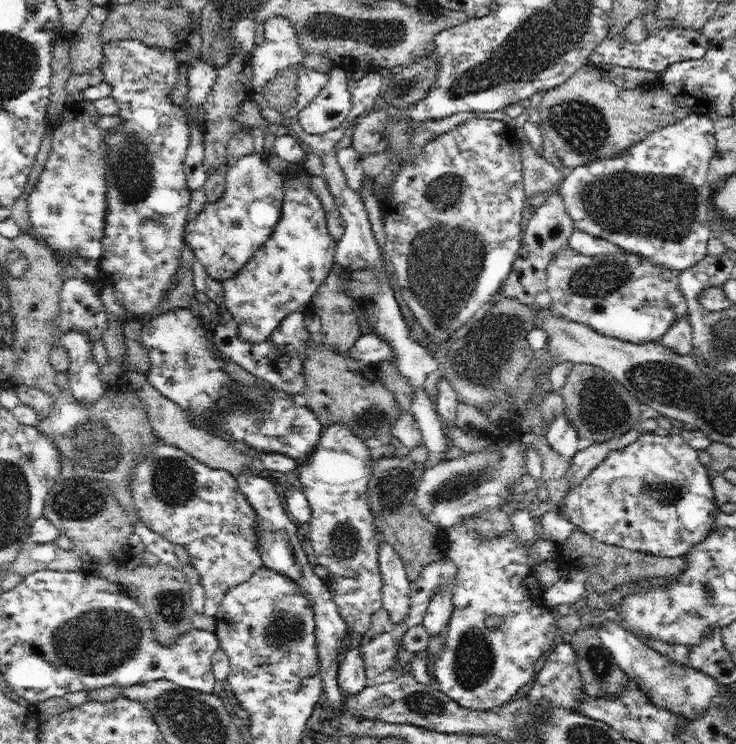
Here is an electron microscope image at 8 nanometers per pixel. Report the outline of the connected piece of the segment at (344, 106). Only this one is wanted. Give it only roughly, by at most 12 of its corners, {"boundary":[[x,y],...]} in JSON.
{"boundary":[[349,72],[327,85],[298,114],[307,134],[338,129],[351,109]]}

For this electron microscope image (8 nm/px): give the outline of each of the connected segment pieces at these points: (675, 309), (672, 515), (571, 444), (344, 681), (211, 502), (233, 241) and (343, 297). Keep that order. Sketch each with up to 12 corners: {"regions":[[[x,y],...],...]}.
{"regions":[[[631,252],[548,264],[551,308],[642,344],[687,315],[681,272]],[[641,434],[562,501],[600,542],[682,557],[718,529],[708,467]],[[566,410],[548,422],[545,437],[566,458],[578,452],[580,436]],[[362,644],[344,651],[339,688],[348,696],[368,685]],[[158,439],[140,522],[188,551],[215,617],[263,562],[238,481]],[[264,153],[185,226],[208,277],[239,274],[270,238],[284,176]],[[335,262],[312,296],[319,341],[340,354],[363,334]]]}

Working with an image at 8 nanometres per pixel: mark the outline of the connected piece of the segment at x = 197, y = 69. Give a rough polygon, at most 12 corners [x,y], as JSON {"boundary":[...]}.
{"boundary":[[196,58],[187,72],[188,101],[199,110],[215,83],[212,63]]}

